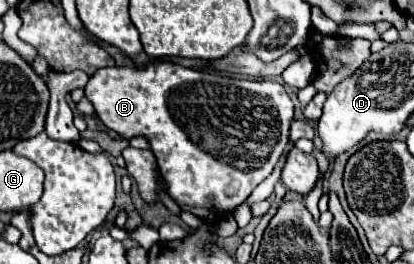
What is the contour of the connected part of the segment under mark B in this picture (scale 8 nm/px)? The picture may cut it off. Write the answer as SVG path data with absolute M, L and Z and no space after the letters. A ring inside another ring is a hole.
M144 65L144 66L114 66L98 69L90 81L84 87L86 97L92 101L98 117L102 119L102 123L114 131L118 131L120 135L144 135L146 139L150 139L150 149L156 155L158 167L162 171L162 179L168 183L168 193L176 203L196 203L196 207L200 209L218 209L218 211L232 211L234 207L238 207L240 203L244 203L250 193L256 189L256 185L260 185L274 169L274 165L278 163L280 155L284 153L286 145L288 145L288 129L290 129L290 121L294 117L294 107L292 101L288 97L288 93L284 91L282 83L278 81L246 81L246 79L230 79L230 77L222 77L222 75L214 75L214 73L204 73L204 71L196 71L196 69L186 69L180 65ZM206 151L220 151L220 161L214 159L212 155L208 155Z

